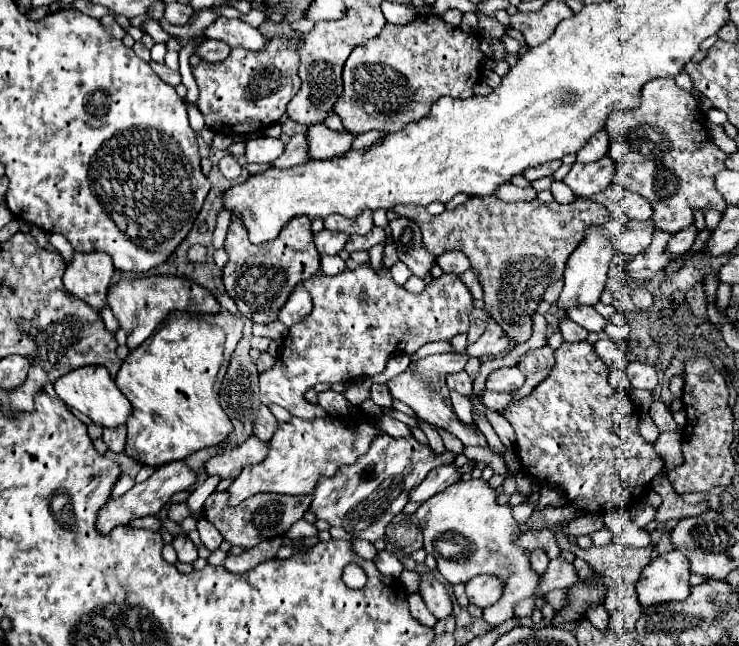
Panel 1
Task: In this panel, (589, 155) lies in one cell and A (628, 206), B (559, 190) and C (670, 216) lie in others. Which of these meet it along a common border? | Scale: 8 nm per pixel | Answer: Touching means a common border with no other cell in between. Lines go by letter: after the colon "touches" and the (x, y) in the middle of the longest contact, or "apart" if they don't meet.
A: apart
B: apart
C: touches (607, 135)

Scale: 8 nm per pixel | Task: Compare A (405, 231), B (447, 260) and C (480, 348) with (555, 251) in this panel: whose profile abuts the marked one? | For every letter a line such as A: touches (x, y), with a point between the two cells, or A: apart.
A: touches (420, 234)
B: touches (459, 251)
C: touches (500, 327)

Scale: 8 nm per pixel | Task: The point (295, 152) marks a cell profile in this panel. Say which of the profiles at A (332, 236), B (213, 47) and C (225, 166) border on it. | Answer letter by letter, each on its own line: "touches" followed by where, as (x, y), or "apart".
A: apart
B: apart
C: apart

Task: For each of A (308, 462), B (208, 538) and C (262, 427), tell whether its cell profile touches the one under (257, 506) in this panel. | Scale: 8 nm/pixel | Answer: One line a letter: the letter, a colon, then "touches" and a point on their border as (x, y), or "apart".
A: touches (263, 492)
B: touches (214, 526)
C: apart

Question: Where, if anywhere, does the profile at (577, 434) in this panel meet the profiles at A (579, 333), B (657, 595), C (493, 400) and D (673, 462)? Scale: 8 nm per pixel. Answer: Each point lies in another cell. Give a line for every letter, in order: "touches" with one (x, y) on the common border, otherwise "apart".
A: touches (574, 341)
B: apart
C: touches (505, 406)
D: touches (659, 455)

